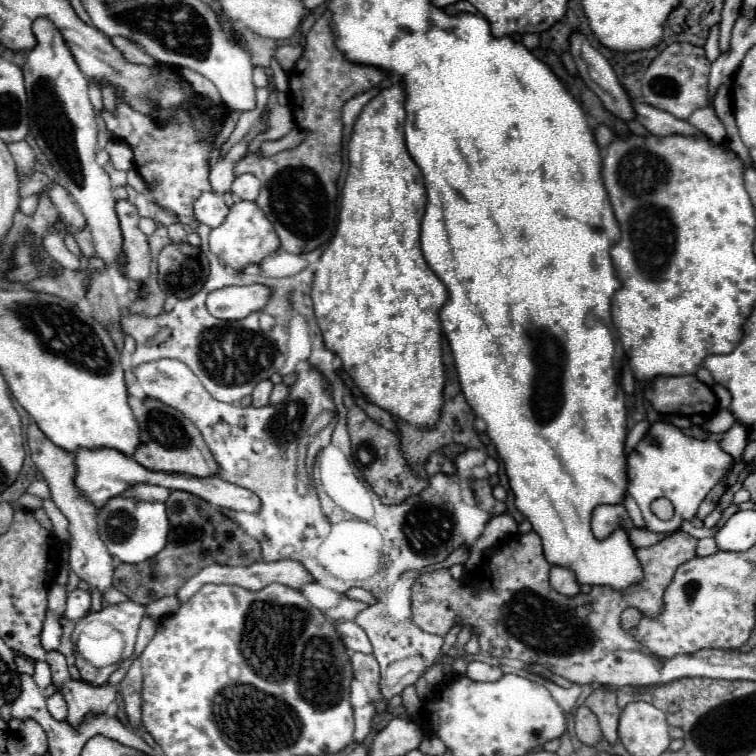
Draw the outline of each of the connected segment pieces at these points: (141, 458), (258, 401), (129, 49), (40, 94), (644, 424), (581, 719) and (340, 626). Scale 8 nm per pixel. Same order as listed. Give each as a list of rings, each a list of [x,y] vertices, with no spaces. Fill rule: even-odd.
[[[131,396],[129,404],[131,404],[137,424],[141,428],[141,444],[133,456],[141,466],[145,466],[147,470],[153,470],[153,472],[189,474],[189,476],[199,476],[199,478],[217,476],[219,464],[215,462],[201,432],[197,430],[197,426],[191,420],[187,420],[175,408],[171,408],[159,400],[153,400],[153,398],[137,400]]]
[[[263,380],[263,382],[259,382],[257,386],[255,386],[255,390],[253,390],[253,394],[251,394],[251,398],[253,398],[253,406],[257,406],[257,408],[261,408],[261,406],[267,406],[269,404],[269,394],[271,394],[271,388],[273,388],[273,384],[269,382],[269,380]]]
[[[113,36],[109,38],[111,44],[123,54],[123,58],[131,64],[143,64],[147,68],[153,68],[153,66],[161,66],[161,62],[157,62],[153,56],[149,56],[147,52],[143,52],[133,40],[127,40],[123,36]]]
[[[39,16],[33,22],[33,36],[37,44],[27,50],[27,60],[23,66],[29,98],[29,128],[33,128],[31,132],[35,142],[51,162],[53,170],[59,174],[61,184],[79,204],[87,226],[91,228],[97,256],[119,268],[117,258],[121,256],[121,230],[117,214],[113,212],[115,198],[111,194],[109,176],[95,162],[97,124],[95,110],[87,96],[87,78],[79,70],[65,38],[49,18]]]
[[[644,420],[636,424],[627,434],[625,440],[625,454],[628,456],[630,452],[637,446],[644,434],[650,427],[648,420]]]
[[[581,706],[575,714],[575,734],[585,746],[597,746],[603,738],[599,720],[593,712],[589,712],[587,706]]]
[[[337,622],[335,628],[337,628],[343,644],[347,646],[347,650],[363,652],[363,654],[371,654],[373,652],[373,646],[371,646],[367,634],[355,622]]]

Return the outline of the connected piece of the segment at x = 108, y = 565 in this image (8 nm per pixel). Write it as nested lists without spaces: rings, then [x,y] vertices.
[[[31,422],[27,428],[27,444],[29,444],[31,460],[35,462],[37,470],[43,474],[45,482],[49,484],[51,500],[63,512],[63,516],[69,520],[69,568],[81,580],[85,580],[91,590],[99,590],[101,594],[105,594],[111,588],[111,580],[113,580],[113,558],[109,556],[105,544],[101,544],[101,540],[97,536],[95,504],[75,484],[77,468],[75,468],[73,454],[65,452],[63,448],[57,448],[49,438],[45,438],[45,434],[37,428],[35,422]]]

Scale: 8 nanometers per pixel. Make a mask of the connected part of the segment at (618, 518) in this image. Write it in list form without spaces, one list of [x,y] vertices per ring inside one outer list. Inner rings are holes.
[[[597,506],[593,510],[591,528],[597,538],[609,536],[609,532],[613,532],[615,528],[631,528],[631,526],[633,524],[623,506]]]

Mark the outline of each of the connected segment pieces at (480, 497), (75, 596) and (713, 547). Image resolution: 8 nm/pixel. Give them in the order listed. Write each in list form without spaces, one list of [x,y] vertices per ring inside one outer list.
[[[473,480],[473,490],[475,490],[475,498],[477,498],[479,508],[483,508],[491,514],[503,514],[505,512],[505,504],[493,498],[491,486],[487,480]]]
[[[77,588],[67,594],[67,606],[65,606],[63,616],[69,620],[79,620],[87,614],[89,606],[91,606],[91,594]]]
[[[703,538],[699,540],[697,544],[697,556],[711,556],[715,554],[719,548],[717,548],[717,542],[713,538]]]

